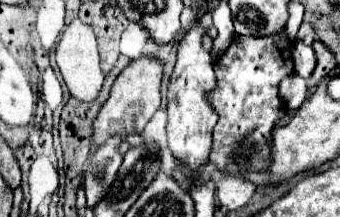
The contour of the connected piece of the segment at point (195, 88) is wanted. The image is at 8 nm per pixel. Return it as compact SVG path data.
M201 23L183 37L177 51L177 65L171 75L169 83L169 121L167 121L167 141L169 151L181 165L191 171L191 177L197 177L201 165L209 163L211 151L211 135L217 123L217 113L211 109L207 101L207 93L215 87L215 73L213 73L213 59L211 59L211 37L205 33Z

